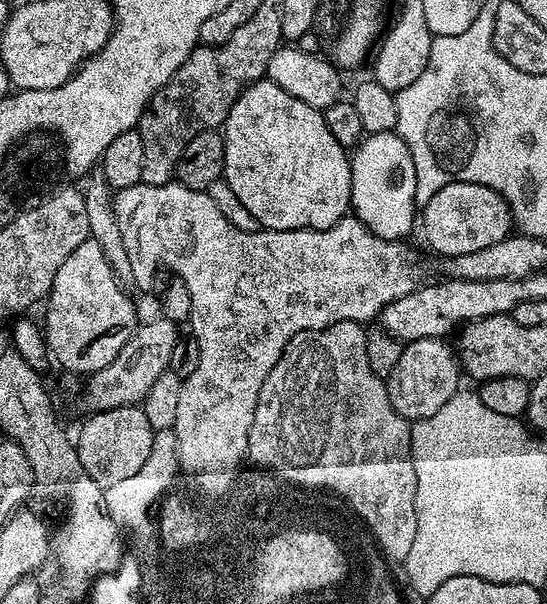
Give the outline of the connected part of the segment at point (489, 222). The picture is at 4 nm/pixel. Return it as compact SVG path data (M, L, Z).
M447 182L434 190L437 191L423 202L419 230L425 233L426 244L435 253L454 258L479 252L479 248L491 248L491 244L499 244L499 240L510 237L515 226L513 214L499 192L474 182Z

